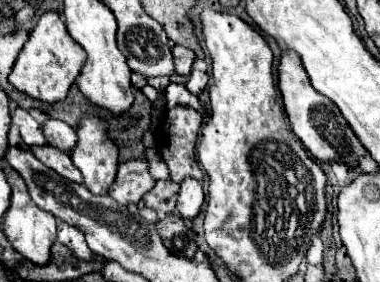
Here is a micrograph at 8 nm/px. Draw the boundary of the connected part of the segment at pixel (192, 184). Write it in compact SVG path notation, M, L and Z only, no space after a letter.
M186 178L180 184L180 192L178 192L178 202L176 202L176 210L180 212L180 216L184 220L194 220L200 214L204 202L204 192L202 192L202 184L194 178Z

